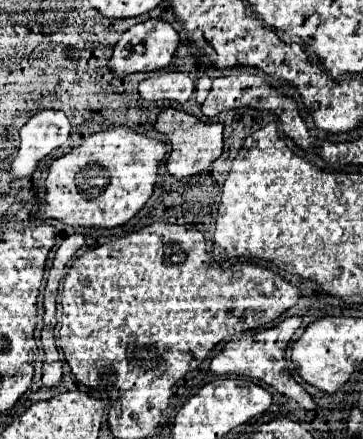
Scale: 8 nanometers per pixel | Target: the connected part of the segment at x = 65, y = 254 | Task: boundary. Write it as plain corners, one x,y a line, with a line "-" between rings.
72,233
68,237
62,239
56,255
54,255
54,261
52,261
52,267
50,267
50,273
48,273
48,283
60,283
62,275
64,275
64,269
68,267
70,259
74,257
74,253
84,247
86,243
86,237
82,233

